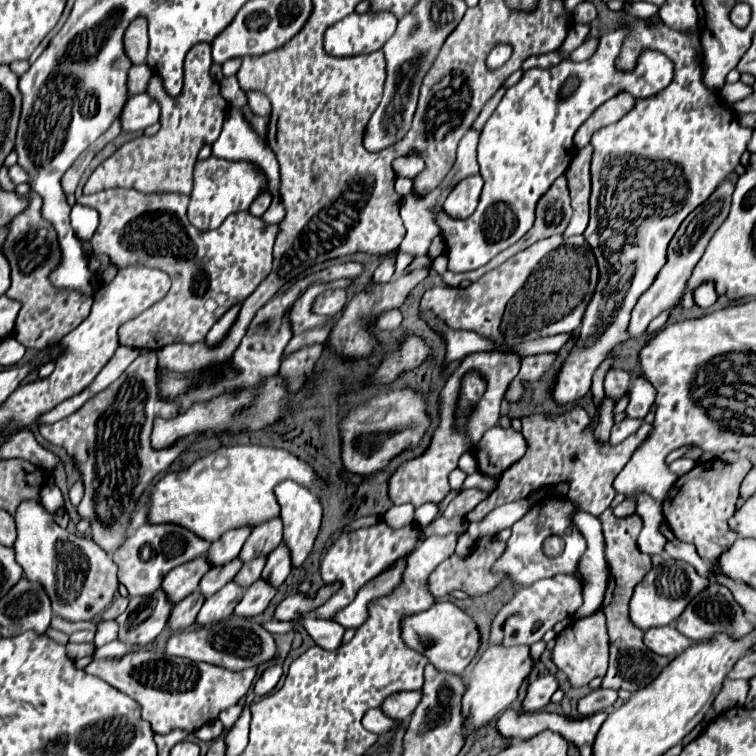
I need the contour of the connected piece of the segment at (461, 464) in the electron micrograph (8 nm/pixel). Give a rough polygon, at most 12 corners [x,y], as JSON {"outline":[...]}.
{"outline":[[471,451],[465,452],[458,467],[467,475],[478,471]]}

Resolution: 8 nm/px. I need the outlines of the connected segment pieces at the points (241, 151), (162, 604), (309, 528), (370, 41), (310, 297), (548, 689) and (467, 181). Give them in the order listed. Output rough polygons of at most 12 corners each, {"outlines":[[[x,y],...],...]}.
{"outlines":[[[230,108],[212,154],[258,164],[278,196],[278,162],[240,108]],[[164,590],[130,598],[116,618],[118,640],[150,644],[166,626],[172,602]],[[292,480],[276,486],[284,542],[302,566],[320,530],[320,500]],[[354,12],[328,28],[338,58],[376,52],[394,34],[390,12]],[[348,278],[330,284],[312,284],[290,310],[294,334],[338,320],[334,316],[316,316],[312,302],[328,288],[346,288]],[[554,674],[530,684],[522,708],[536,712],[558,690]],[[482,176],[464,178],[444,200],[452,218],[468,218],[478,206]]]}

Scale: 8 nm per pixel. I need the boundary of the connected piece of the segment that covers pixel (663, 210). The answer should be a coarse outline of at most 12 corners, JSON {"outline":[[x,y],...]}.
{"outline":[[630,22],[674,80],[592,136],[598,284],[552,398],[624,344],[682,220],[752,136],[702,82],[698,32]]}

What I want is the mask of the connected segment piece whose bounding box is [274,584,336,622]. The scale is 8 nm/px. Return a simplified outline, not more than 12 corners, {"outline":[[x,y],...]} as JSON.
{"outline":[[322,586],[316,598],[290,594],[276,606],[274,618],[294,622],[322,606],[334,586]]}

